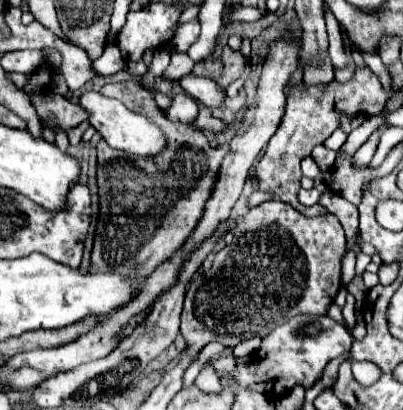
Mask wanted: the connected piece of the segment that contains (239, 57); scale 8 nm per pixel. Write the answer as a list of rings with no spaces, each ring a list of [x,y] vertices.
[[[228,45],[222,47],[222,61],[224,63],[224,73],[222,73],[220,79],[216,79],[216,83],[218,83],[222,89],[226,89],[232,81],[236,81],[236,79],[244,73],[248,61],[246,61],[246,57],[242,55],[242,51],[234,51],[234,49],[230,49]]]

